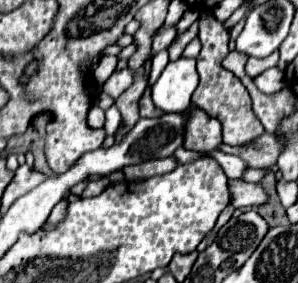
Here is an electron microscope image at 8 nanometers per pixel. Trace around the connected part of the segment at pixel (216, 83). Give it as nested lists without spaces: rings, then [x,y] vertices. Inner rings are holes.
[[[203,16],[199,22],[199,40],[203,44],[203,48],[197,56],[197,72],[199,72],[201,80],[199,80],[197,90],[193,92],[191,104],[205,110],[209,116],[213,116],[221,122],[223,144],[237,146],[237,144],[245,144],[245,142],[257,138],[259,134],[263,134],[263,128],[261,128],[261,122],[257,120],[257,116],[253,116],[249,92],[245,92],[243,84],[221,66],[223,58],[229,54],[229,50],[227,50],[229,32],[223,28],[223,24],[215,16]]]

